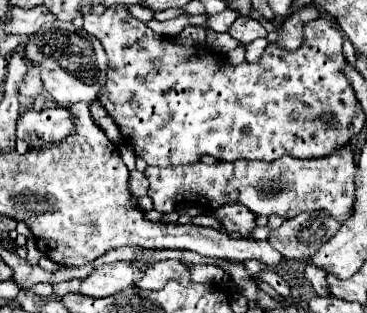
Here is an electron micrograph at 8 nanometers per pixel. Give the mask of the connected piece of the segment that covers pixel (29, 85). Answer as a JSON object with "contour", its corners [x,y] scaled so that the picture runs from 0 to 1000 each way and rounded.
{"contour":[[[101,211],[84,217],[84,224],[74,224],[74,236],[63,243],[63,262],[52,268],[52,300],[84,307],[84,313],[117,300],[117,262],[112,262],[106,217]]]}

